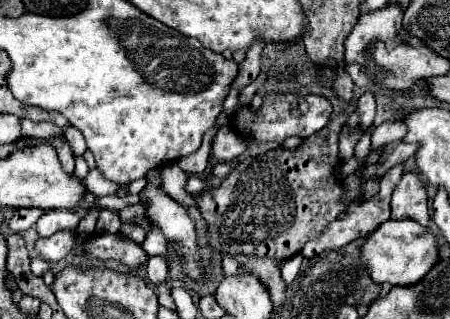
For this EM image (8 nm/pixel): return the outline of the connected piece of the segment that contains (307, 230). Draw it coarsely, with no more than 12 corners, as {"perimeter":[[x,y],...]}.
{"perimeter":[[332,119],[296,151],[248,157],[194,199],[214,253],[282,265],[340,215]]}

